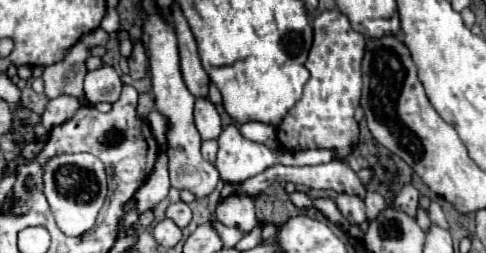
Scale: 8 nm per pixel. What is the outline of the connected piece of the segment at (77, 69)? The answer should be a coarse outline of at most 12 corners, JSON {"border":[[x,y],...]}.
{"border":[[109,34],[83,36],[61,62],[43,74],[47,98],[81,98],[85,60]]}

